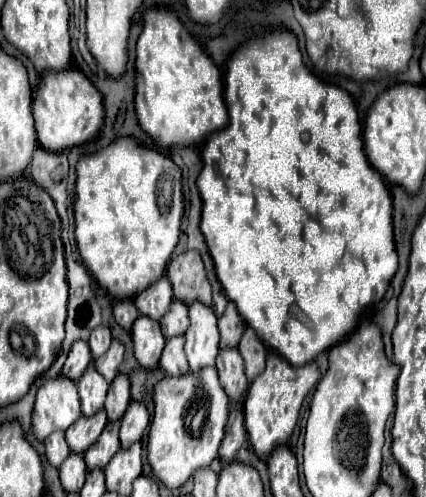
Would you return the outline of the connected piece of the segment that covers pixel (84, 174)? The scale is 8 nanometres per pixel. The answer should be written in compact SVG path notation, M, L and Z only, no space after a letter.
M118 138L104 150L80 158L74 204L76 244L88 272L114 300L136 298L142 290L166 274L166 264L178 244L180 220L184 212L182 202L180 168L164 154L144 148L132 138Z

